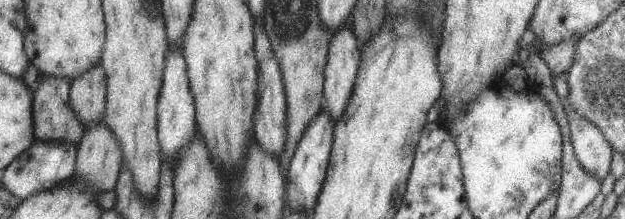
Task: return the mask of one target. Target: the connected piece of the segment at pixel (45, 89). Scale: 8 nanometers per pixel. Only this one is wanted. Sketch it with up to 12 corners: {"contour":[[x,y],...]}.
{"contour":[[42,75],[33,91],[35,140],[78,144],[68,78]]}

